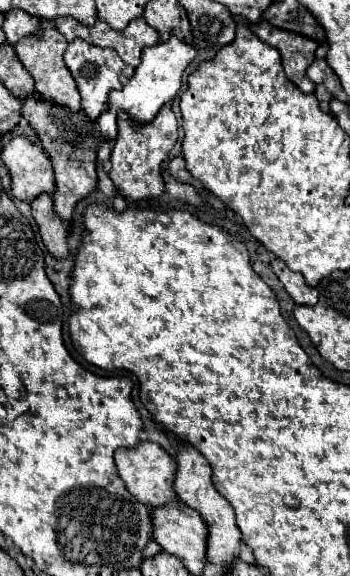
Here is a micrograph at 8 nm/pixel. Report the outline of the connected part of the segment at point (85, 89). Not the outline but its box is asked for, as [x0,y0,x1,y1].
[65,39,133,121]

